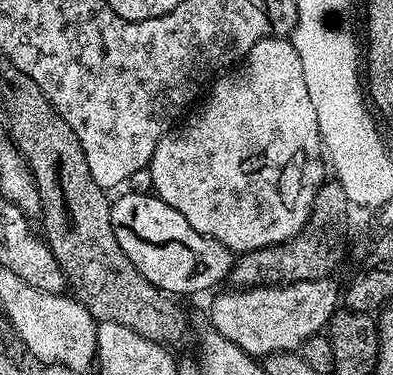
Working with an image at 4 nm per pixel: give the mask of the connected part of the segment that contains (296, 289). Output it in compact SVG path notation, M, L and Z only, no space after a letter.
M326 277L314 281L260 284L257 287L227 289L210 305L211 328L234 341L252 358L262 359L274 352L299 350L308 338L321 334L336 314L342 289Z

